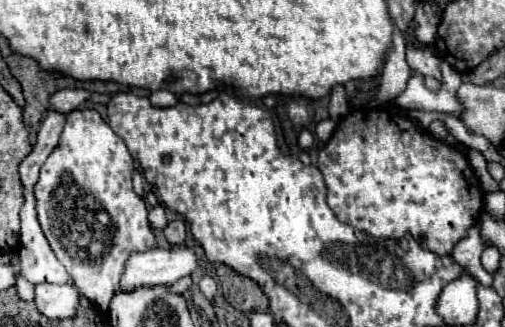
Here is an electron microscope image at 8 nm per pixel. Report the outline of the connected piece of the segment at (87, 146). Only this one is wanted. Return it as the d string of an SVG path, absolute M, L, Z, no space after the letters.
M76 109L66 115L66 123L60 135L58 147L50 153L40 169L40 179L34 187L36 211L42 231L56 253L58 261L66 267L74 285L86 295L100 311L108 309L108 303L118 289L124 261L130 253L154 249L154 231L148 223L148 211L142 197L132 191L134 159L126 143L112 131L112 127L94 109Z

